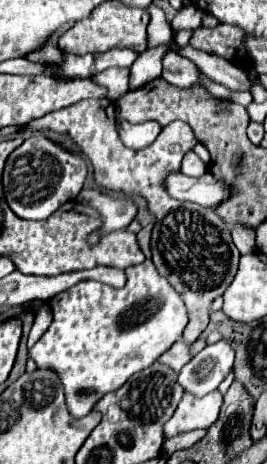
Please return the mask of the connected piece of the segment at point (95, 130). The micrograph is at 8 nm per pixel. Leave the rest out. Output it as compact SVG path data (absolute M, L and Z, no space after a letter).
M107 97L85 99L31 121L23 127L23 131L51 129L61 135L67 133L79 147L79 151L91 161L97 185L117 193L121 191L125 195L141 195L147 201L149 213L155 215L155 225L151 233L153 265L157 267L159 275L165 277L185 301L189 323L183 329L183 341L193 343L209 323L211 301L217 295L223 295L223 291L229 287L237 273L239 251L233 245L227 225L215 211L207 211L207 207L201 207L197 203L171 199L161 187L165 173L179 169L183 155L197 143L189 125L183 121L173 121L163 127L153 145L141 151L133 151L121 143L115 131L115 121L117 117L113 101L109 101Z

